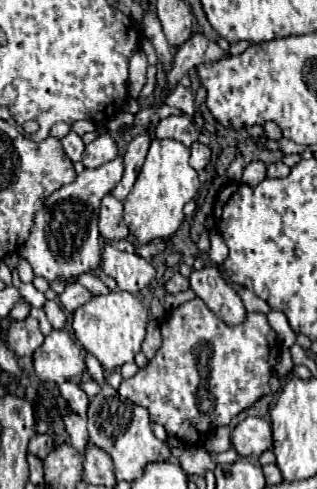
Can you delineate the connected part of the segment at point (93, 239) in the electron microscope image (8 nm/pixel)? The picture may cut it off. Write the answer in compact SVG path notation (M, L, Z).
M122 157L98 167L84 169L74 183L54 191L44 209L34 215L34 225L30 235L20 249L20 255L32 265L34 273L44 277L56 293L62 293L64 287L74 283L82 273L88 273L100 263L100 233L98 233L98 209L104 195L108 195L116 183L122 179Z

